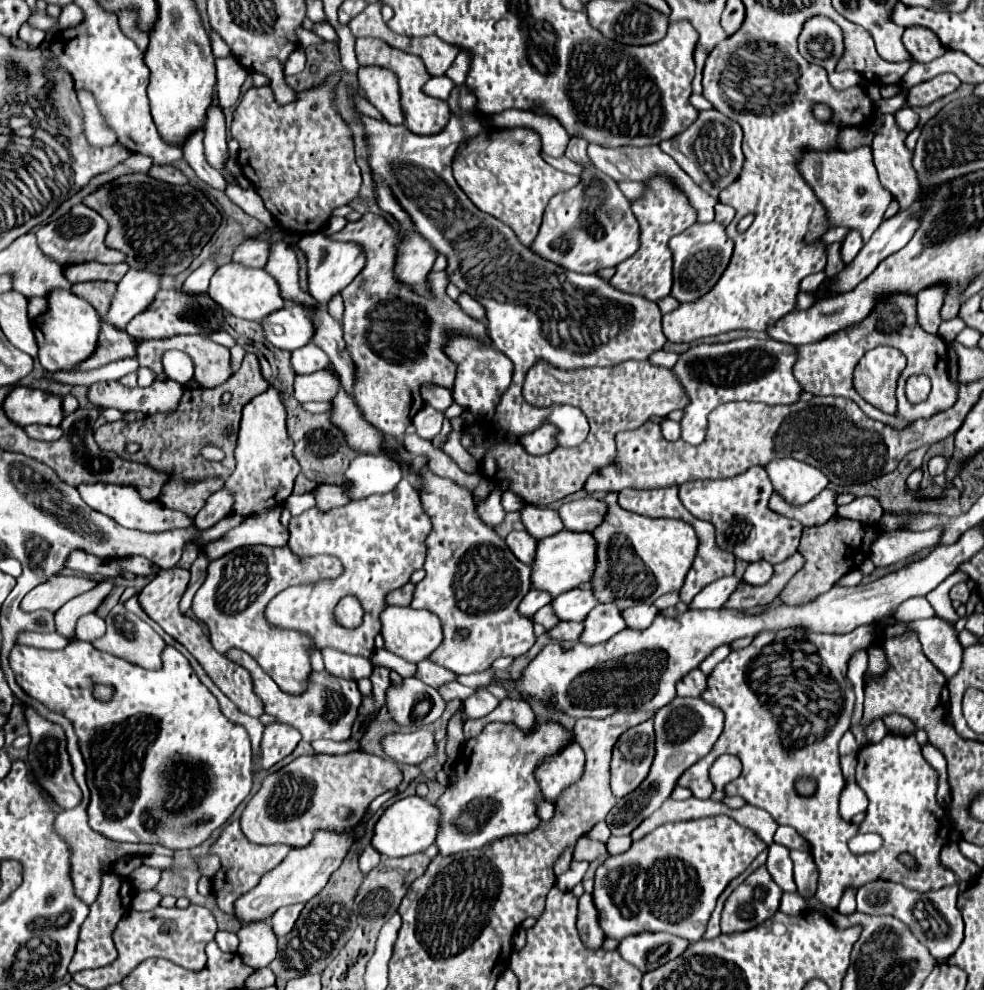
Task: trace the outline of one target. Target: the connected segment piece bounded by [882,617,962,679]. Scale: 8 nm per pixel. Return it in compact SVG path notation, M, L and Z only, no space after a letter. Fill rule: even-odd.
M930 617L914 623L902 623L896 619L886 619L882 621L884 635L900 635L906 629L914 629L918 633L918 639L922 643L924 655L932 661L934 667L940 669L940 673L950 679L954 673L958 673L960 663L962 663L962 647L956 639L954 627L950 627L944 619L940 617Z

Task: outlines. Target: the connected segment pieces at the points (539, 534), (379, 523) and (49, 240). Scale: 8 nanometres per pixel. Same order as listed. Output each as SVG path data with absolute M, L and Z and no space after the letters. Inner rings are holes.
M526 505L520 511L520 517L522 525L534 539L544 539L546 535L554 535L564 527L558 517L558 511L554 509L540 509L534 505Z
M402 479L398 487L386 495L372 495L326 513L316 507L308 509L290 519L288 531L288 545L294 553L302 557L338 557L344 571L336 579L284 589L268 603L266 619L274 627L306 633L320 651L332 647L342 653L370 657L370 651L374 651L374 637L380 633L378 617L386 609L386 593L408 583L412 571L420 569L426 557L424 541L430 535L430 517L426 517L422 503L418 501L418 491L408 479ZM346 595L358 597L364 607L364 621L354 629L340 627L334 617L336 603Z
M74 205L66 215L60 219L44 225L38 229L38 245L50 257L52 261L58 261L62 267L82 263L82 261L100 261L100 263L118 263L124 261L124 253L108 249L104 239L106 239L106 221L90 207L86 205Z

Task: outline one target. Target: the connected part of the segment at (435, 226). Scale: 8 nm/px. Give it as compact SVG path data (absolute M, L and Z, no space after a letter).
M354 111L356 121L364 127L364 139L366 139L366 151L368 151L368 165L372 169L372 177L376 181L386 181L390 185L390 191L394 197L398 197L398 203L406 213L410 213L410 219L414 221L414 229L442 255L448 259L448 279L464 293L474 297L484 309L486 309L486 321L488 321L488 337L492 339L494 347L502 351L512 363L514 363L514 375L508 391L502 395L496 415L492 423L502 435L514 435L522 437L526 433L532 433L534 429L542 427L542 423L552 423L558 429L556 445L558 447L578 447L586 435L588 435L588 421L582 419L582 413L564 413L564 411L550 411L550 409L530 409L530 405L522 399L522 383L528 373L528 369L538 363L546 361L554 365L556 369L590 369L590 367L614 367L624 361L646 361L650 353L662 349L666 343L666 337L662 333L662 315L656 303L620 293L618 289L610 287L608 281L600 279L598 275L582 275L574 271L564 269L556 263L550 263L536 253L532 253L528 247L524 247L520 241L516 241L516 235L508 225L502 221L482 213L478 207L474 207L468 197L458 189L458 183L452 177L452 157L458 149L458 145L464 139L470 139L484 131L484 125L478 117L458 117L452 115L448 125L442 129L442 133L436 133L432 137L418 137L416 133L410 133L406 125L390 125L386 121L374 119L370 115L364 115L360 111Z

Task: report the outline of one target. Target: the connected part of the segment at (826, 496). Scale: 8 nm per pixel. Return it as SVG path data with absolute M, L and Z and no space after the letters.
M824 489L810 503L794 507L794 505L788 505L778 493L774 493L769 501L769 507L790 519L800 521L802 525L822 525L836 513L834 499L836 499L836 493L830 489Z

